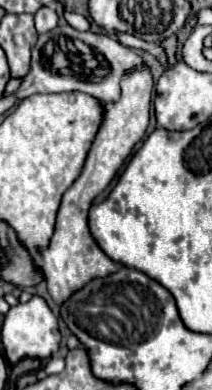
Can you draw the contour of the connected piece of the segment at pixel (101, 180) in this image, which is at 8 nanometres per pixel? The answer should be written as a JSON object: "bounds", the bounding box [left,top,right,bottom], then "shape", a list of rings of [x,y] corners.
{"bounds":[43,67,153,305],"shape":[[[149,67],[129,73],[125,81],[121,81],[121,99],[113,105],[103,103],[105,107],[105,117],[103,125],[93,141],[93,147],[87,155],[83,173],[77,177],[77,181],[65,191],[59,213],[57,213],[57,223],[55,223],[55,233],[49,241],[49,247],[43,249],[43,273],[47,277],[47,289],[51,299],[57,305],[63,305],[75,291],[85,287],[91,279],[95,277],[107,277],[119,269],[115,261],[111,261],[93,241],[87,225],[87,213],[93,203],[93,199],[107,189],[115,173],[123,167],[125,159],[131,155],[135,143],[139,143],[145,135],[145,129],[149,125],[149,109],[151,109],[151,91],[153,91],[153,81]]]}

